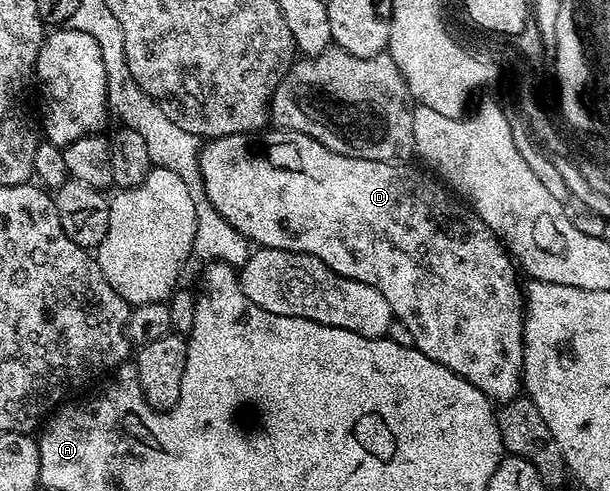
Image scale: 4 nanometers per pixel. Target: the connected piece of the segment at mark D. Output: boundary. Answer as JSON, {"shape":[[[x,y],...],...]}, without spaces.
{"shape":[[[274,127],[271,130],[271,133],[258,131],[253,135],[237,133],[227,137],[216,137],[207,140],[201,146],[198,154],[198,170],[202,176],[200,189],[206,194],[212,207],[216,207],[216,211],[228,221],[232,228],[243,233],[247,241],[255,246],[264,249],[287,249],[293,253],[307,253],[320,259],[327,267],[342,277],[376,287],[376,291],[380,291],[380,295],[384,295],[384,299],[388,299],[388,307],[394,312],[394,320],[404,323],[404,327],[408,327],[408,331],[412,331],[414,348],[419,349],[424,355],[428,355],[428,359],[448,367],[448,371],[460,375],[468,383],[472,383],[484,396],[489,397],[491,402],[505,403],[519,396],[524,385],[522,379],[524,289],[520,281],[518,285],[519,274],[516,272],[515,262],[496,234],[473,212],[467,211],[465,208],[462,210],[457,205],[459,202],[437,180],[434,180],[435,182],[429,181],[424,174],[409,169],[411,167],[409,164],[356,159],[348,155],[340,155],[336,151],[324,147],[316,139],[312,139],[308,135],[298,134],[291,129]]]}

